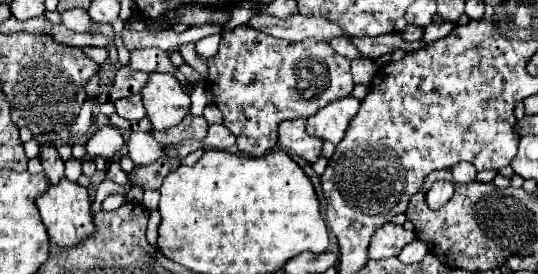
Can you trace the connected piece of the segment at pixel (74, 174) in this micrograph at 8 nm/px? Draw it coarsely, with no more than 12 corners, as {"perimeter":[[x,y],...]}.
{"perimeter":[[71,157],[65,163],[69,181],[77,181],[81,175],[81,161]]}

